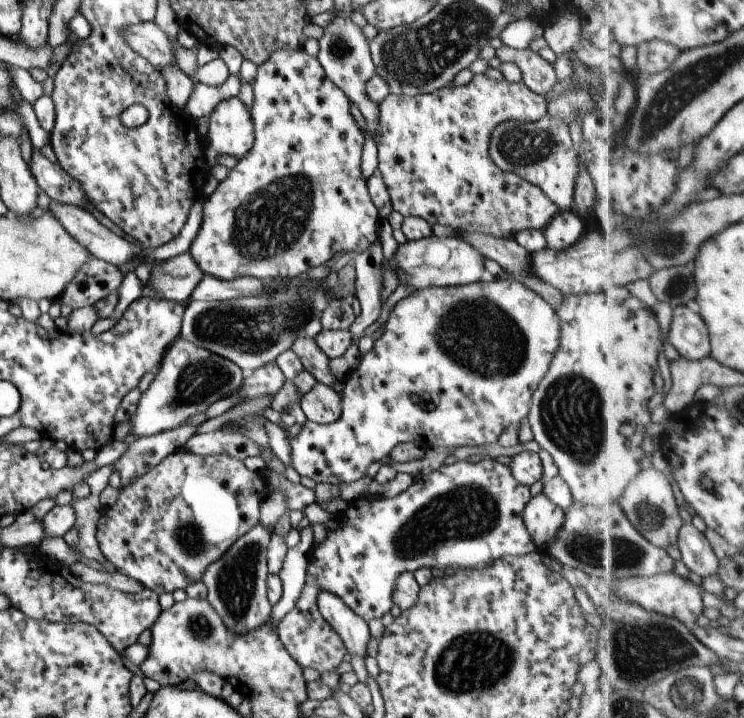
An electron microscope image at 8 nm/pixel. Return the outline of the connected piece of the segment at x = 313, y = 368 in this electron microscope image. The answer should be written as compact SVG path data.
M299 338L292 344L291 349L296 356L299 356L303 368L310 372L318 383L332 388L334 384L341 382L330 372L328 368L330 359L320 350L315 338Z

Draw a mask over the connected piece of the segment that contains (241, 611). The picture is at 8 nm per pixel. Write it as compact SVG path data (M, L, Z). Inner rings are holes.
M256 524L250 532L240 537L216 562L206 568L201 581L207 588L208 602L224 620L231 634L246 634L252 628L262 628L271 616L272 605L267 597L268 558L266 553L272 531Z

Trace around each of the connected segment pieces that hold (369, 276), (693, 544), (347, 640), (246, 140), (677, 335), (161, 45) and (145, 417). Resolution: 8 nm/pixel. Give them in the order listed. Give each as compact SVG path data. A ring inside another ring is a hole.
M379 238L368 250L358 253L352 261L355 266L355 289L361 314L355 317L349 328L352 342L358 344L364 338L366 328L376 322L382 308L382 246Z
M692 522L686 523L680 533L678 544L683 561L690 566L690 570L702 578L719 574L721 559L712 548L708 536L694 526Z
M320 590L317 601L319 611L342 639L344 649L352 656L368 657L367 646L370 641L368 623L354 614L336 594Z
M239 97L226 98L210 113L205 158L214 164L219 156L242 158L252 148L254 124L250 108Z
M688 306L675 309L668 340L688 360L700 361L713 356L711 329L708 323L701 313L694 312Z
M143 22L136 26L126 26L122 38L136 54L146 58L158 70L178 64L171 40L155 23Z
M178 337L168 348L148 390L141 394L130 420L134 436L148 437L182 426L190 416L205 412L216 401L232 396L243 386L243 372L234 362Z

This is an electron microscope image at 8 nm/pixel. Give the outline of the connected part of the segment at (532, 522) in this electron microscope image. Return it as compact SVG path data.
M542 493L528 501L522 512L522 520L538 550L544 552L549 542L554 540L554 536L564 524L565 513L565 510L556 506L548 496Z

